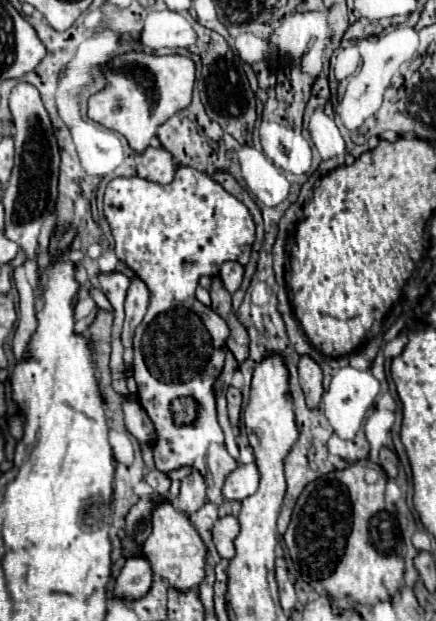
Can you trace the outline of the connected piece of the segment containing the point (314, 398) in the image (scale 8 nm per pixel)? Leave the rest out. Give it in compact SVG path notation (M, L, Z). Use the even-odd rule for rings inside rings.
M300 356L298 374L300 374L300 384L302 384L302 390L304 390L308 408L316 408L320 404L320 398L322 398L322 392L324 392L320 364L310 356Z

